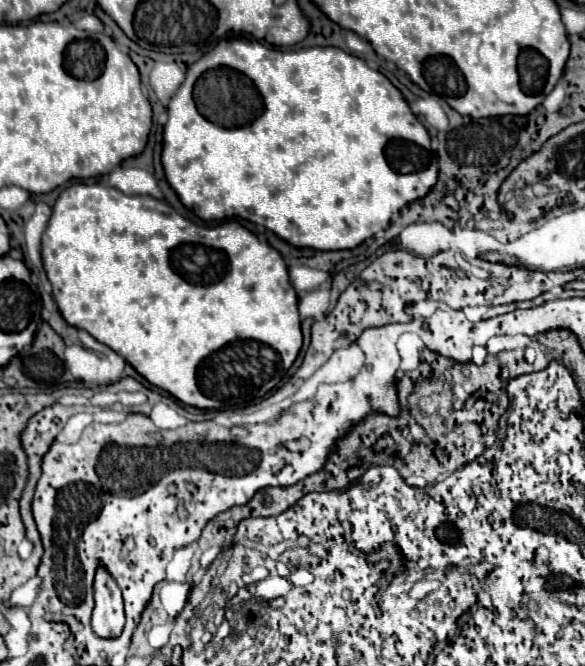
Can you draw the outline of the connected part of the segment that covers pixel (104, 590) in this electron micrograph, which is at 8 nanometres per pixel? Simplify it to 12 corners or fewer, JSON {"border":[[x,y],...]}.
{"border":[[105,569],[95,575],[91,625],[103,639],[125,625],[121,591]]}

